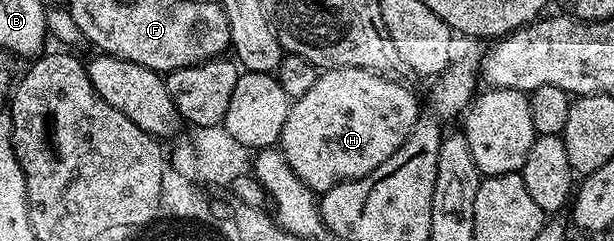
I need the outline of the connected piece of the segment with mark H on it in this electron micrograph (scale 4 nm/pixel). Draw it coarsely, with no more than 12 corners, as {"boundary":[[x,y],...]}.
{"boundary":[[367,68],[318,73],[279,149],[315,192],[375,172],[417,98]]}

